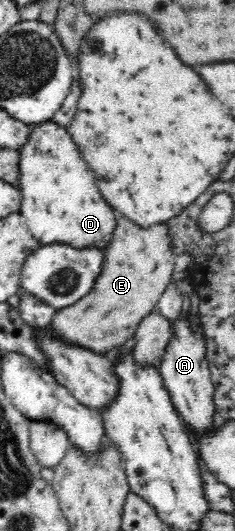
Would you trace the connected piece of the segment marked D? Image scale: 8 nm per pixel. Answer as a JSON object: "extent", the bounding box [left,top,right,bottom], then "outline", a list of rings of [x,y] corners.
{"extent":[17,119,118,247],"outline":[[[52,119],[29,124],[27,142],[17,151],[20,174],[17,187],[21,191],[20,211],[25,226],[29,228],[33,237],[42,244],[68,243],[73,247],[108,246],[118,214],[109,206],[109,203],[106,203],[90,167],[82,160],[81,153],[66,130],[66,126],[57,124]]]}

